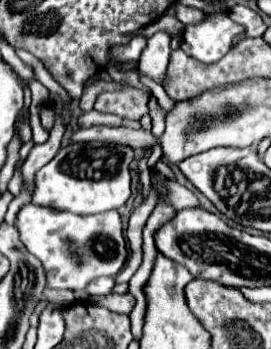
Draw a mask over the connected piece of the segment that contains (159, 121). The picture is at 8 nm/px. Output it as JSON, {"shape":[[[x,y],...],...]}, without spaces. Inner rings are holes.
{"shape":[[[149,94],[149,116],[151,116],[151,122],[153,122],[153,134],[155,136],[163,134],[167,112],[157,104],[157,100],[153,98],[153,94]]]}

